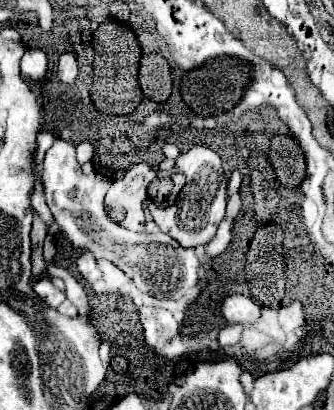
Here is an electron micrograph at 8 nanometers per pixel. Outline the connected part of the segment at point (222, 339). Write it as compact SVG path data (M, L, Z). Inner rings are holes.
M229 324L229 326L225 326L225 328L219 332L219 346L221 346L221 348L235 346L235 340L239 340L241 332L243 332L243 326L241 326L241 324Z

